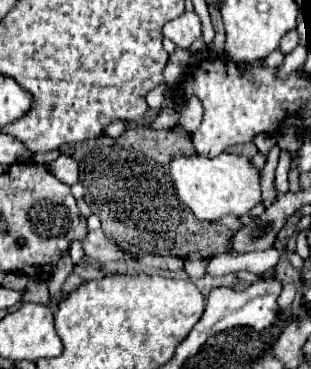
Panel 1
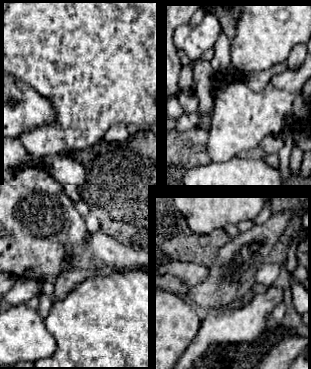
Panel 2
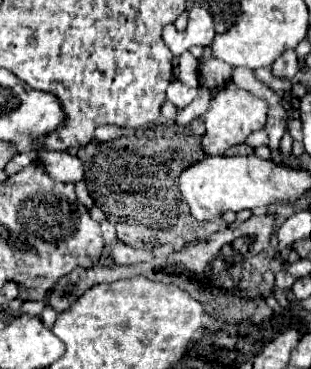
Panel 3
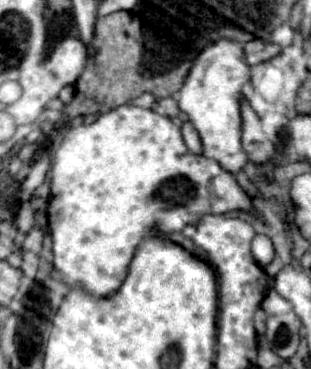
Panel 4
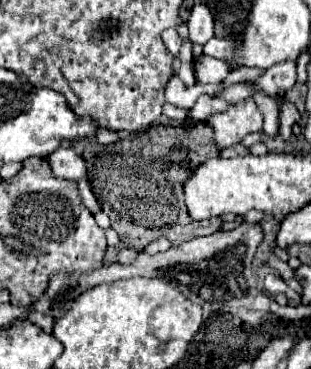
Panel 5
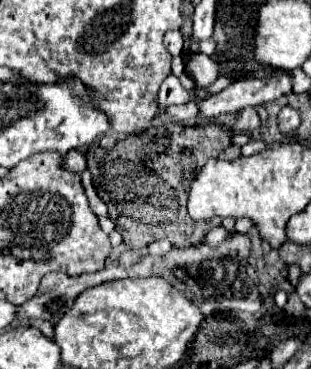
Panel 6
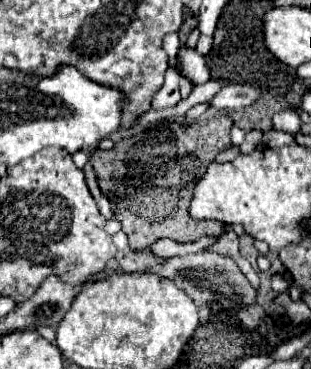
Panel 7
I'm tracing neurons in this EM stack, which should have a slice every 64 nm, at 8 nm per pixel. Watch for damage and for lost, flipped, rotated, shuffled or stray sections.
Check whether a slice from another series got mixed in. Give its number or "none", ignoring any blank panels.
4

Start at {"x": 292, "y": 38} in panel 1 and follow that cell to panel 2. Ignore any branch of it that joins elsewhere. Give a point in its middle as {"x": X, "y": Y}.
{"x": 297, "y": 59}

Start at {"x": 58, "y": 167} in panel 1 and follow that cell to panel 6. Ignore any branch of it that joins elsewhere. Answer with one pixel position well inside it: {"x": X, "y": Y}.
{"x": 75, "y": 161}

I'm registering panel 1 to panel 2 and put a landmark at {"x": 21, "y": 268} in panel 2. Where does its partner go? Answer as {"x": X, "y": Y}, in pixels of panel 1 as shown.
{"x": 29, "y": 271}

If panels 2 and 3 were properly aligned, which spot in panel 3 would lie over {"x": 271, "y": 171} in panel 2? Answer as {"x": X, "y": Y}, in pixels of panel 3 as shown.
{"x": 260, "y": 166}

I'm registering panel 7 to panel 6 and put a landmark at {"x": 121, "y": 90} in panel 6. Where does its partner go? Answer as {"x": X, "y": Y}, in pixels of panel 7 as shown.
{"x": 121, "y": 90}

